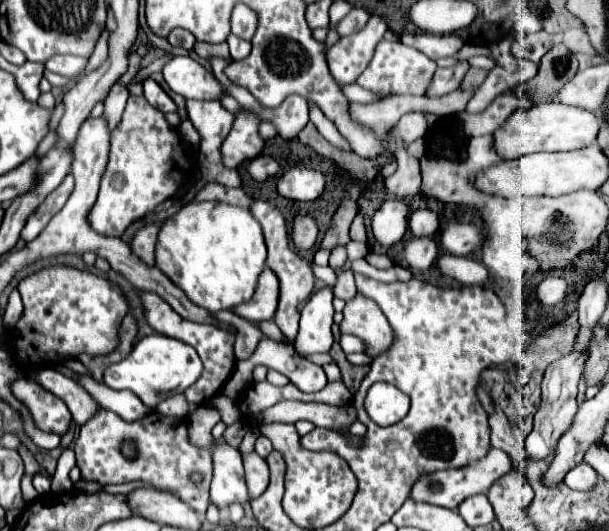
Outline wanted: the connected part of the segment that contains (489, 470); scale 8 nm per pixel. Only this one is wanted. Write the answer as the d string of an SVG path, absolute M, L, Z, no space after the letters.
M491 448L489 454L477 462L471 462L463 468L451 468L451 470L435 470L429 474L423 474L421 478L415 480L415 484L411 486L411 498L417 502L427 502L427 504L435 504L435 506L443 506L443 508L457 508L465 498L473 496L473 494L481 494L485 492L497 478L501 478L501 474L507 474L513 468L513 460L507 452L499 450L499 448Z

